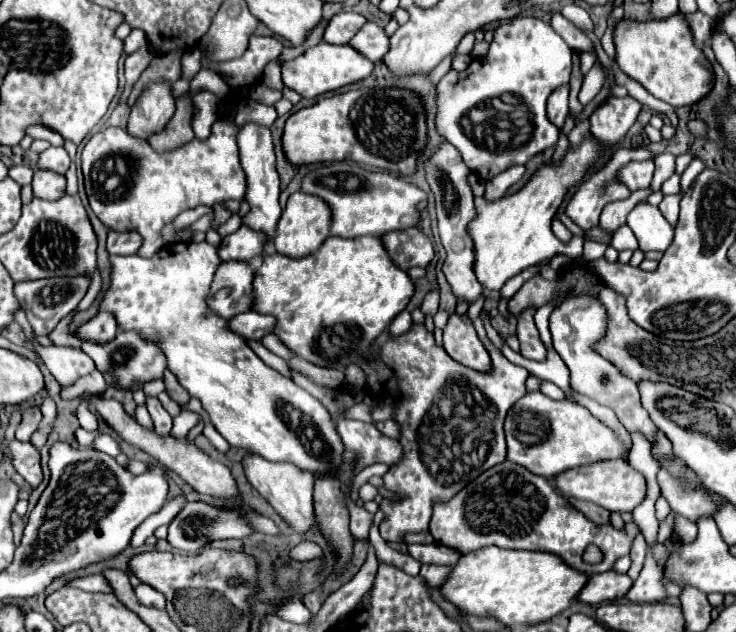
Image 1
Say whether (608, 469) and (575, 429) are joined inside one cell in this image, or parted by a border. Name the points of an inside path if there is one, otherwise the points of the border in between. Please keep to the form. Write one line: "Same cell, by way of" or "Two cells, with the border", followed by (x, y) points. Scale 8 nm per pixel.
Two cells, with the border (552, 481), (558, 474), (561, 474), (566, 470), (578, 466), (583, 466), (592, 462), (597, 462), (598, 460), (611, 460), (622, 458)

